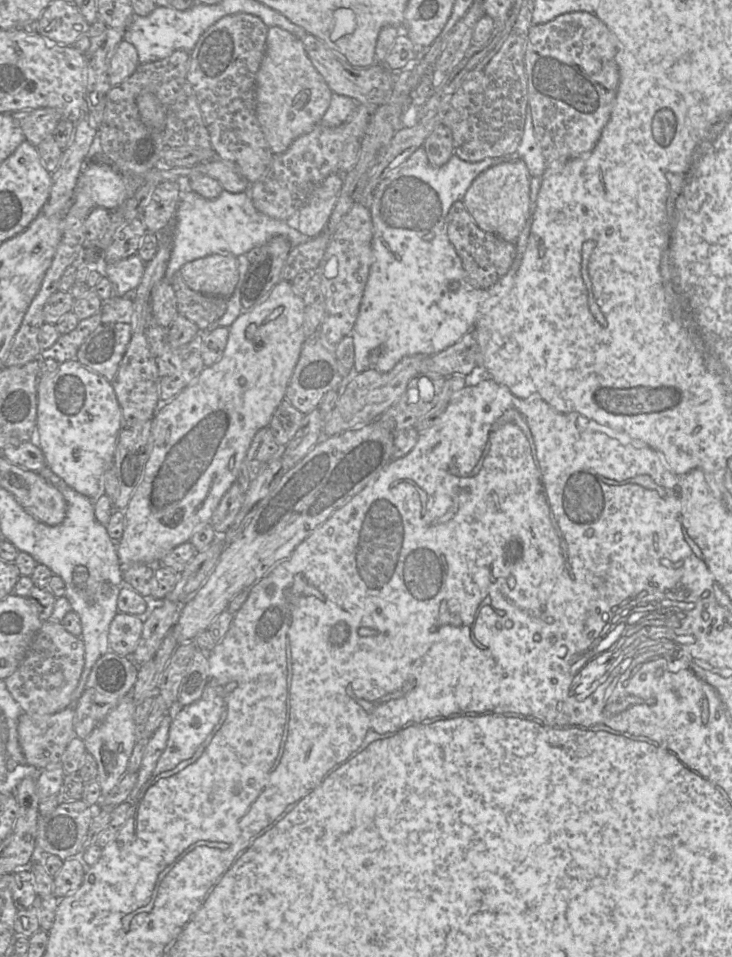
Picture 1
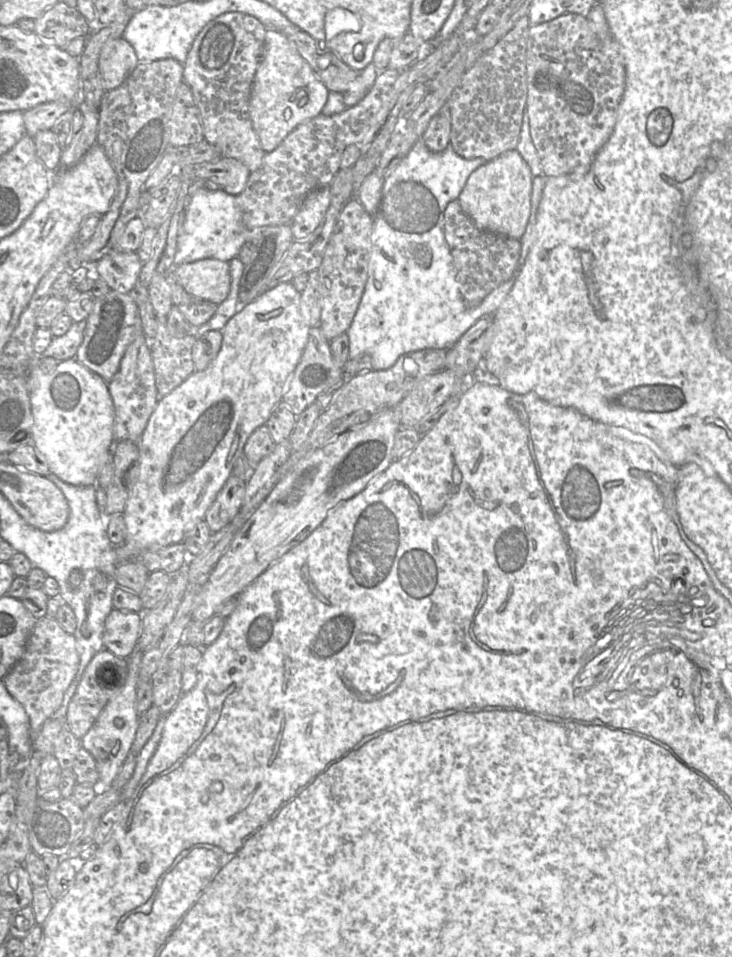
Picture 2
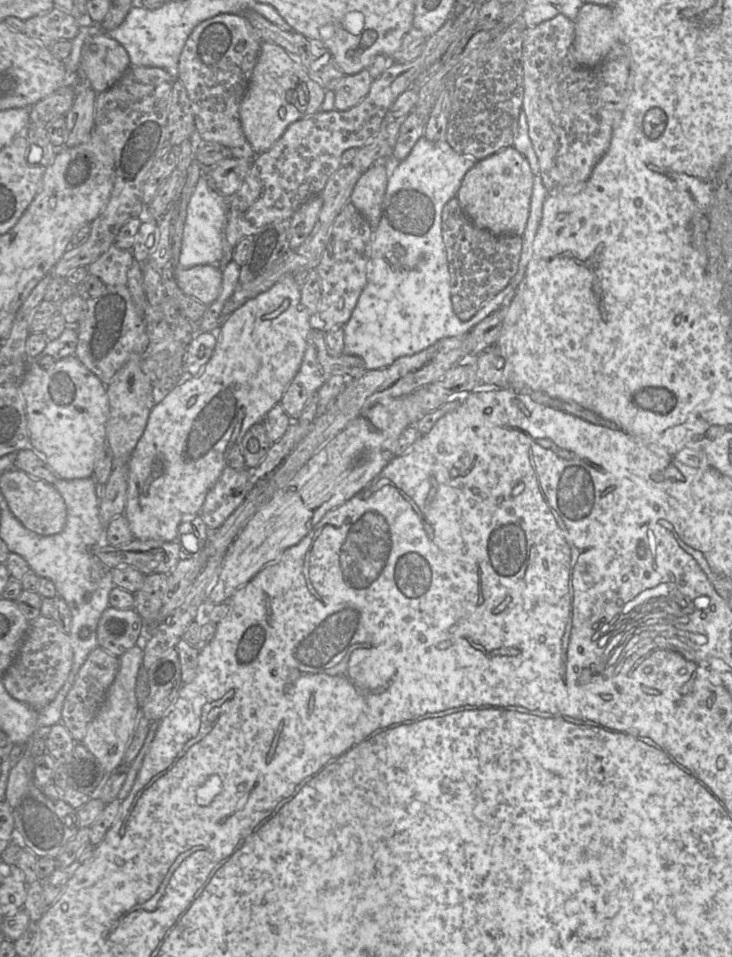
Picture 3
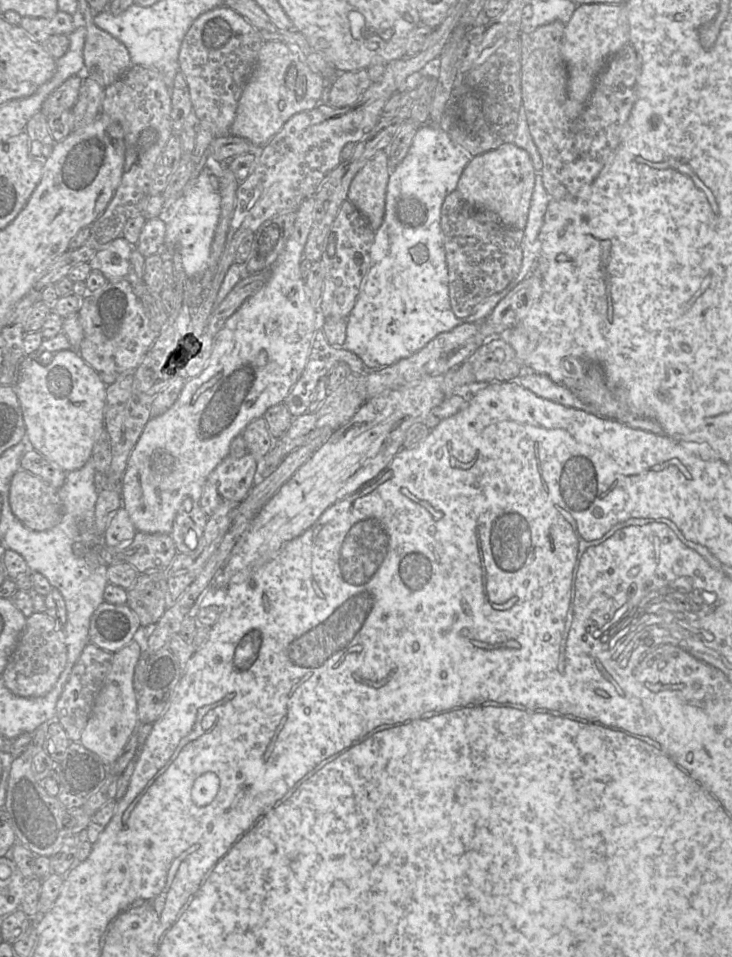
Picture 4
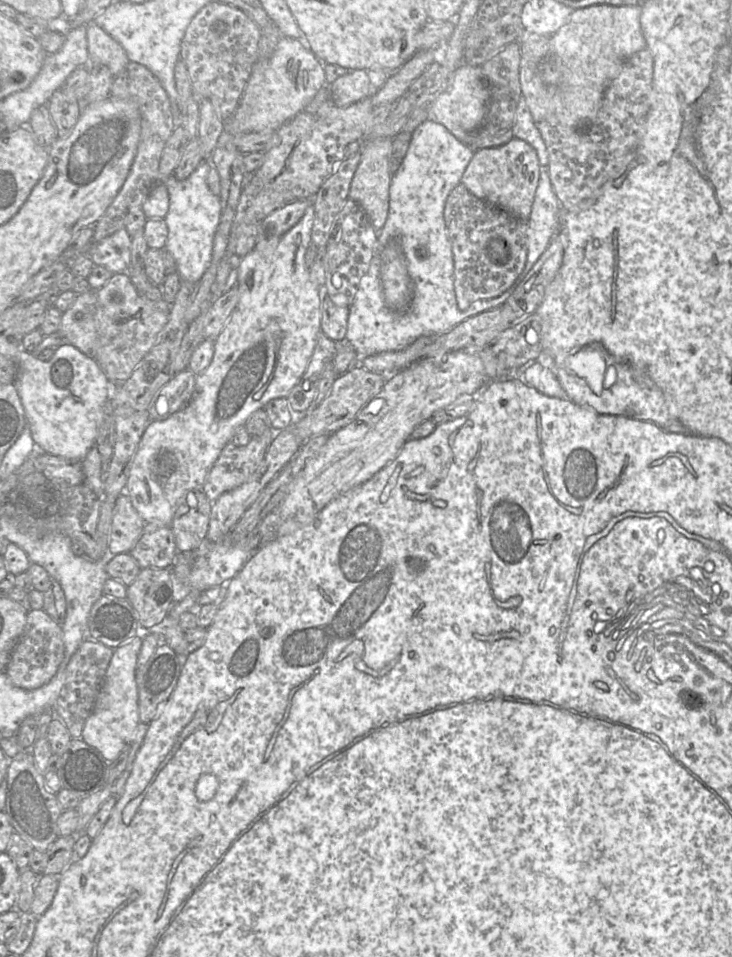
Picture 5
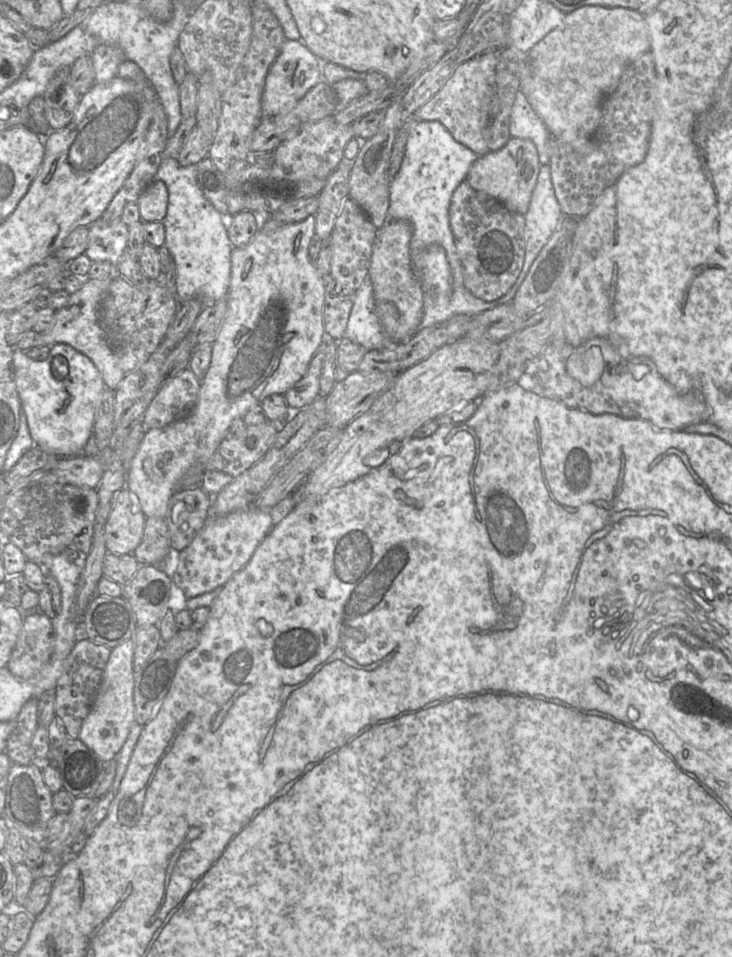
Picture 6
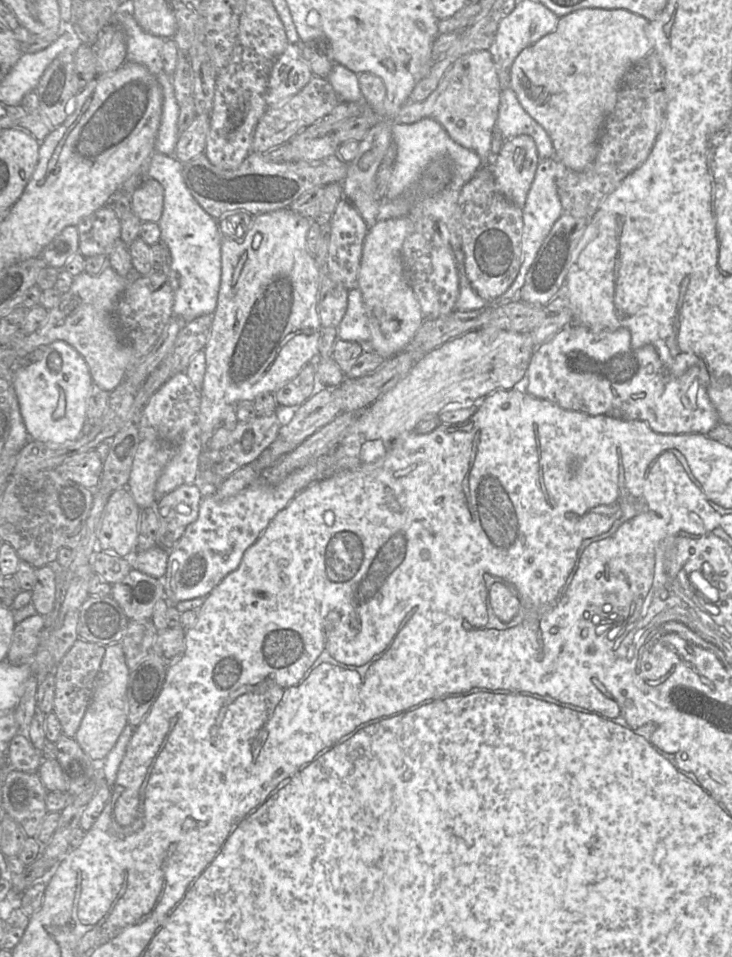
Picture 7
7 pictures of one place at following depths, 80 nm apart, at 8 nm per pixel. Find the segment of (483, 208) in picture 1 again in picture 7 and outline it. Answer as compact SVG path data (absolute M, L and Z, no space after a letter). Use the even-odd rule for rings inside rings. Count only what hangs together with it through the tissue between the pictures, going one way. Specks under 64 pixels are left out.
M526 134L507 139L503 143L499 153L489 162L496 188L520 209L525 204L526 196L534 179L538 163L539 156L536 144L533 138Z

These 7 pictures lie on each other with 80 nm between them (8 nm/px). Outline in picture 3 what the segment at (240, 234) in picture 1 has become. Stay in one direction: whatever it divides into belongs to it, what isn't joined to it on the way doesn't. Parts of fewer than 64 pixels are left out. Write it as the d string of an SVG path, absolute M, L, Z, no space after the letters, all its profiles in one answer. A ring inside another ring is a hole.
M203 169L187 206L179 266L191 268L197 265L219 264L223 257L223 238L226 236L227 223L228 199L217 189L212 190L208 186Z

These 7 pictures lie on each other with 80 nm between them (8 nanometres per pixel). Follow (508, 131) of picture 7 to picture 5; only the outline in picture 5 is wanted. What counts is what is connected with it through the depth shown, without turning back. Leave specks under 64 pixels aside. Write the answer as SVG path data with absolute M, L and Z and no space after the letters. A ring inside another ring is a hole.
M523 95L520 97L516 109L513 135L517 139L526 141L535 149L539 164L542 167L548 166L548 152L545 143L534 124L531 112Z

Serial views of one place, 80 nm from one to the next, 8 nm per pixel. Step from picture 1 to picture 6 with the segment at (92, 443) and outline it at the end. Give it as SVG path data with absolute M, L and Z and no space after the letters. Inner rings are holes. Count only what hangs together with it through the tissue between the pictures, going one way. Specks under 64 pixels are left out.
M57 343L44 361L33 360L25 351L15 349L13 366L13 381L35 445L58 457L83 454L93 434L97 400L107 389L94 363L72 346Z

